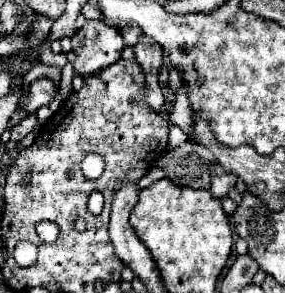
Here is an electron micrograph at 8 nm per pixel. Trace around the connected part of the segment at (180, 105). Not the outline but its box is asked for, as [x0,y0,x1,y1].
[171,83,191,133]

